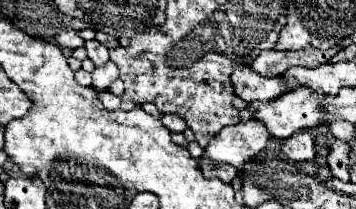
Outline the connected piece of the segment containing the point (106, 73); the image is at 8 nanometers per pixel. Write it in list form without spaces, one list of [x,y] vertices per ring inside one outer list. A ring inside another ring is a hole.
[[[108,60],[106,66],[96,66],[96,68],[94,68],[92,78],[94,78],[94,80],[92,80],[92,86],[94,86],[94,88],[106,90],[106,88],[118,78],[118,66],[116,66],[112,60]]]

